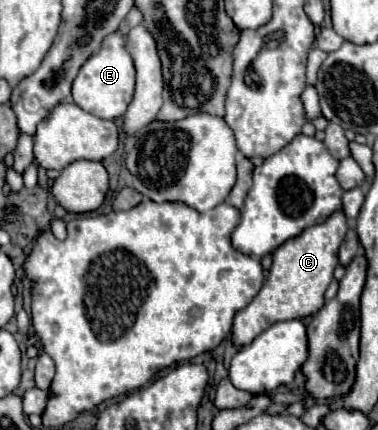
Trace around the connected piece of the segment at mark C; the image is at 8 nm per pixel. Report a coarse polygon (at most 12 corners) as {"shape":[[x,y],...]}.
{"shape":[[343,209],[273,251],[233,343],[315,315],[337,267]]}

